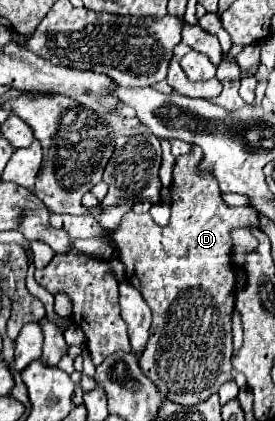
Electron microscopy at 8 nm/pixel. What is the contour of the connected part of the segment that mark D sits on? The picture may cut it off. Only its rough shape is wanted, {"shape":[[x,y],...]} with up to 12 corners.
{"shape":[[201,147],[175,159],[165,227],[129,211],[105,231],[153,311],[137,361],[173,403],[233,377],[233,227]]}

